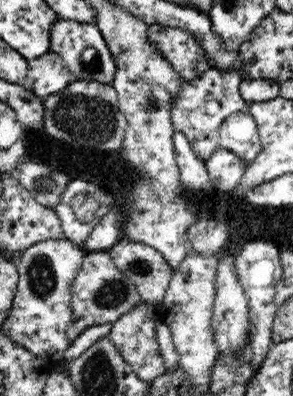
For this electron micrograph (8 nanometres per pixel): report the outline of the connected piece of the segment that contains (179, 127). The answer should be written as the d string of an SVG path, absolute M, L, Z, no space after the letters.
M210 67L195 79L185 81L172 103L170 118L174 129L187 136L193 151L201 160L206 159L219 148L219 125L232 113L247 110L249 104L239 92L242 79L230 69Z

